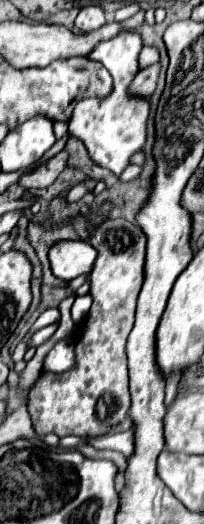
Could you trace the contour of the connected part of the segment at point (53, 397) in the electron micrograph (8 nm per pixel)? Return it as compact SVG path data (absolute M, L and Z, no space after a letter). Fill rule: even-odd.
M108 219L92 235L88 235L86 241L98 251L90 273L90 295L94 297L94 303L84 319L82 335L76 341L76 369L60 375L44 373L30 393L28 413L38 437L48 433L56 433L58 437L108 435L112 427L126 419L130 409L124 347L128 333L134 327L136 297L144 279L146 237L134 223ZM104 397L114 401L100 401Z

